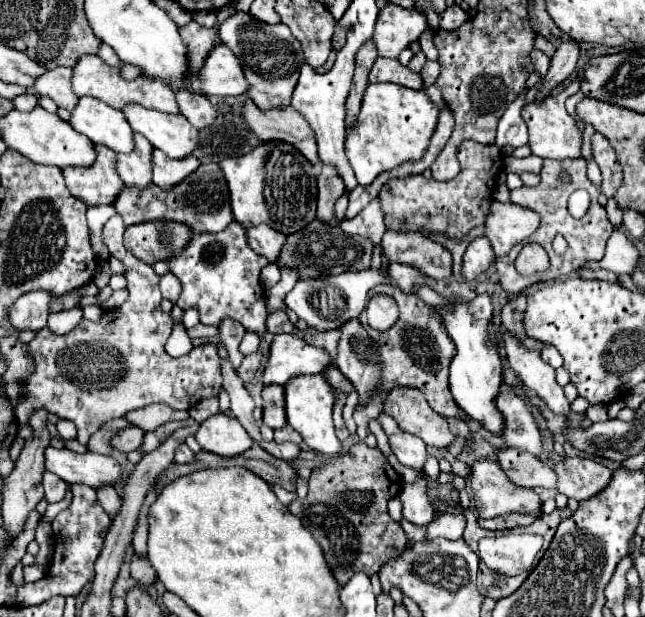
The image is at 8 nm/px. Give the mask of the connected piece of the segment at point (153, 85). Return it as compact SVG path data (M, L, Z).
M81 56L81 60L73 68L73 92L79 98L83 98L83 96L99 98L101 102L105 102L117 110L123 110L125 104L141 104L141 106L151 108L151 110L161 110L167 114L179 114L175 92L169 90L169 86L165 86L159 80L147 80L147 78L135 78L135 80L127 82L121 78L119 68L107 66L99 56Z

